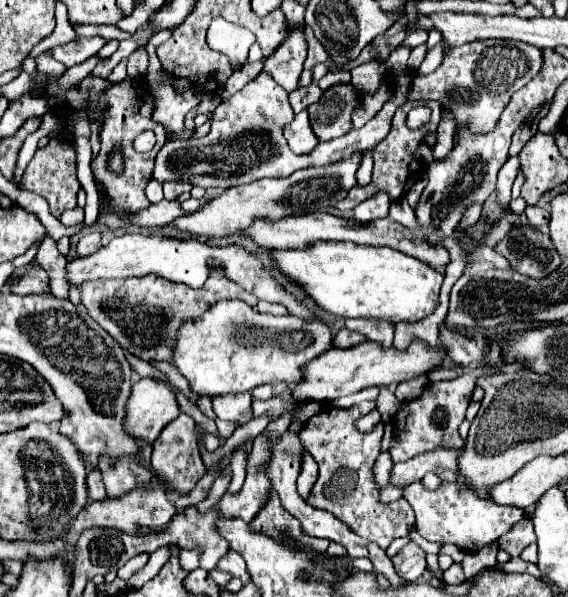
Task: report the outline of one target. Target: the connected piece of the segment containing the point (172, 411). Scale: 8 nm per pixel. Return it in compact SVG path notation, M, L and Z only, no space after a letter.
M139 379L125 405L125 433L141 443L153 443L161 429L179 415L175 393L155 379Z

